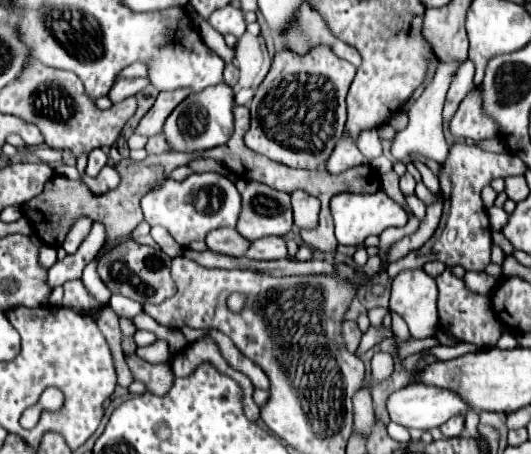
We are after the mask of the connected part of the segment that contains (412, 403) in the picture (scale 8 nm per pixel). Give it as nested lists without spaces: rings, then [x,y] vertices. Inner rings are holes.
[[[411,383],[399,391],[395,391],[389,401],[387,401],[387,409],[389,409],[389,417],[391,421],[407,427],[407,429],[433,429],[433,427],[441,427],[445,421],[449,421],[455,415],[465,415],[469,411],[469,405],[465,403],[465,399],[449,389],[439,389],[435,385],[425,385],[425,383]]]

